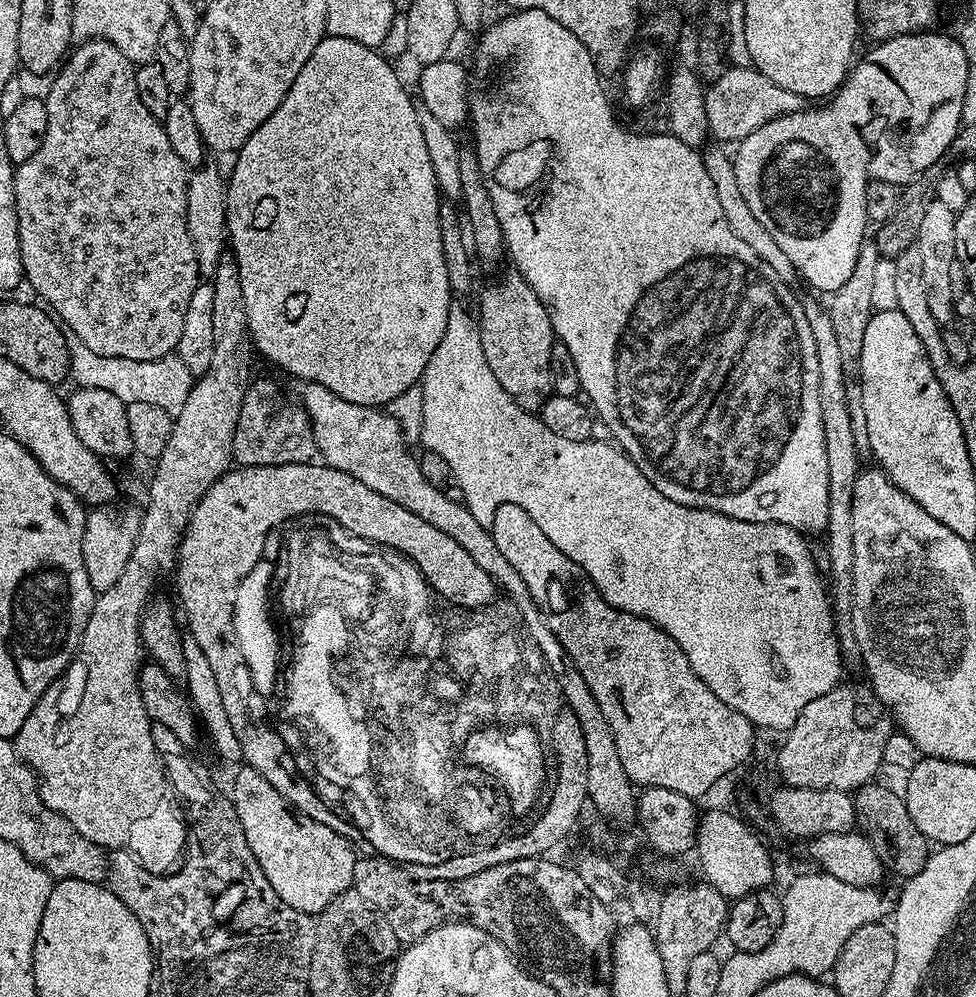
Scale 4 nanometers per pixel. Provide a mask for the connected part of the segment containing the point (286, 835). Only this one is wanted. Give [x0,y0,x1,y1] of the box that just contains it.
[231,766,357,914]

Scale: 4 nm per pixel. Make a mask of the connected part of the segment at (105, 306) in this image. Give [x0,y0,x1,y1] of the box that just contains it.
[15,48,202,360]

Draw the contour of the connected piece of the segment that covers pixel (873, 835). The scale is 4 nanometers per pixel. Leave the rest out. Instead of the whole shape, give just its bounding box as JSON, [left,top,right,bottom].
[854,782,930,878]

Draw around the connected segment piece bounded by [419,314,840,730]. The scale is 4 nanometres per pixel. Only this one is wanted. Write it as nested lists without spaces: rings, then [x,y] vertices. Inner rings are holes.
[[[454,314],[448,319],[446,334],[438,350],[434,350],[419,387],[422,390],[420,444],[427,451],[438,454],[438,458],[444,459],[450,465],[450,470],[454,470],[463,503],[468,505],[480,525],[491,529],[498,506],[522,506],[522,510],[526,510],[526,514],[530,514],[530,518],[534,518],[534,522],[542,526],[546,538],[550,538],[550,542],[554,542],[554,546],[558,546],[558,550],[562,550],[566,558],[573,560],[591,578],[592,584],[611,608],[619,608],[625,615],[642,617],[648,623],[661,628],[670,638],[674,638],[674,642],[678,642],[682,654],[686,654],[694,674],[698,674],[702,683],[710,686],[715,696],[722,698],[726,706],[738,710],[757,729],[791,728],[807,704],[827,696],[839,685],[836,683],[840,680],[840,648],[836,645],[835,634],[832,633],[832,608],[828,605],[828,592],[824,589],[826,580],[816,569],[814,552],[808,549],[808,544],[804,541],[807,540],[805,533],[785,524],[746,522],[730,518],[721,512],[687,507],[674,502],[659,485],[654,486],[639,470],[640,466],[619,447],[611,443],[599,444],[596,440],[568,439],[554,434],[533,413],[522,410],[522,406],[518,406],[518,402],[514,402],[514,398],[506,394],[498,378],[494,378],[494,370],[490,370],[490,362],[486,362],[484,343],[480,340],[480,329],[475,319],[467,320],[460,314]]]

